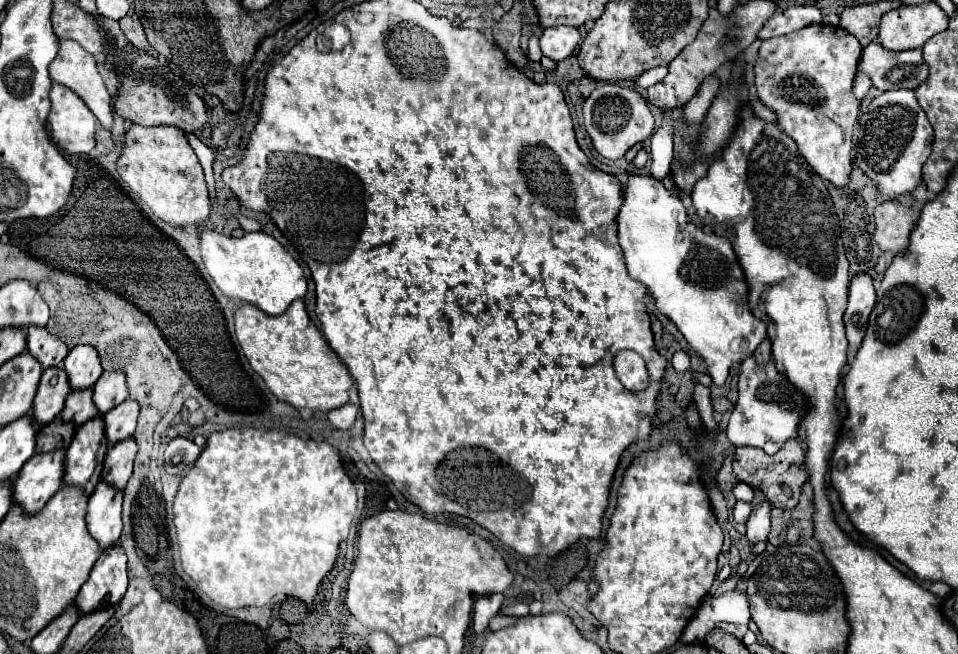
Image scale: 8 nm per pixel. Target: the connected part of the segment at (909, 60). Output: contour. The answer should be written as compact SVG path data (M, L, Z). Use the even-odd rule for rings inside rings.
M876 42L862 50L858 70L866 72L872 78L872 86L880 90L914 90L928 78L928 64L922 58L922 48L890 52Z

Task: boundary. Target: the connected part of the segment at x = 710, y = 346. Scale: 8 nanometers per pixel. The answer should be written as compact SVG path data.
M630 176L624 186L624 206L618 214L618 242L626 256L628 274L646 284L648 292L656 298L658 310L678 326L688 344L704 358L714 384L722 386L730 368L740 364L744 356L752 356L756 346L766 338L766 322L756 318L748 308L746 276L730 240L692 224L682 202L662 182L652 176Z

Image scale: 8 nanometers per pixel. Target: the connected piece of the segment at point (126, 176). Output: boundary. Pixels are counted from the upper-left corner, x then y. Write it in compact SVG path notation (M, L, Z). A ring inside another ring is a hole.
M130 126L124 136L124 150L118 158L122 180L152 208L152 212L176 226L200 224L210 214L210 198L202 166L178 128L170 126Z

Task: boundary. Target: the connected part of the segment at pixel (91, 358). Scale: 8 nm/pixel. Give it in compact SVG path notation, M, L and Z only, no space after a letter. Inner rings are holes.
M90 344L74 346L64 360L64 368L70 376L72 388L90 388L102 374L98 350Z

